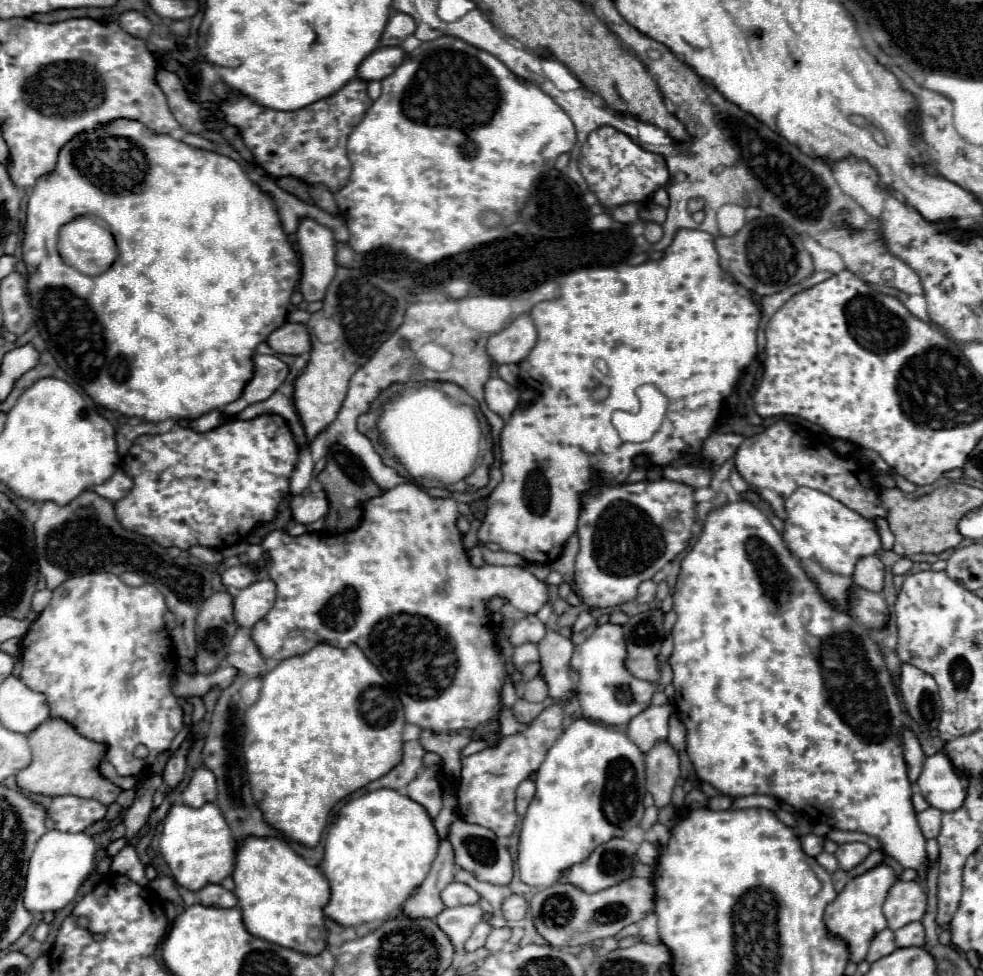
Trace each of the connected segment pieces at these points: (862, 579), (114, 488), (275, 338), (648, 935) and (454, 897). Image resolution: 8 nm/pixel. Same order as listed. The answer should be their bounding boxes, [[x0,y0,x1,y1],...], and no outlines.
[[852,555,884,593],[92,469,132,503],[266,323,310,355],[640,911,660,945],[442,883,480,907]]

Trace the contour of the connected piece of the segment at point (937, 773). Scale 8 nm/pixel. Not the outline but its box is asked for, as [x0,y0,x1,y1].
[916,753,966,811]

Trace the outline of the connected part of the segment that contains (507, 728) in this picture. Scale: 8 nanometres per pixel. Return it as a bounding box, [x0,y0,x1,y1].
[500,701,526,735]

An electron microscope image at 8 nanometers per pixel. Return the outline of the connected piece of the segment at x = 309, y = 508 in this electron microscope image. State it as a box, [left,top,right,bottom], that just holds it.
[292,491,330,523]

